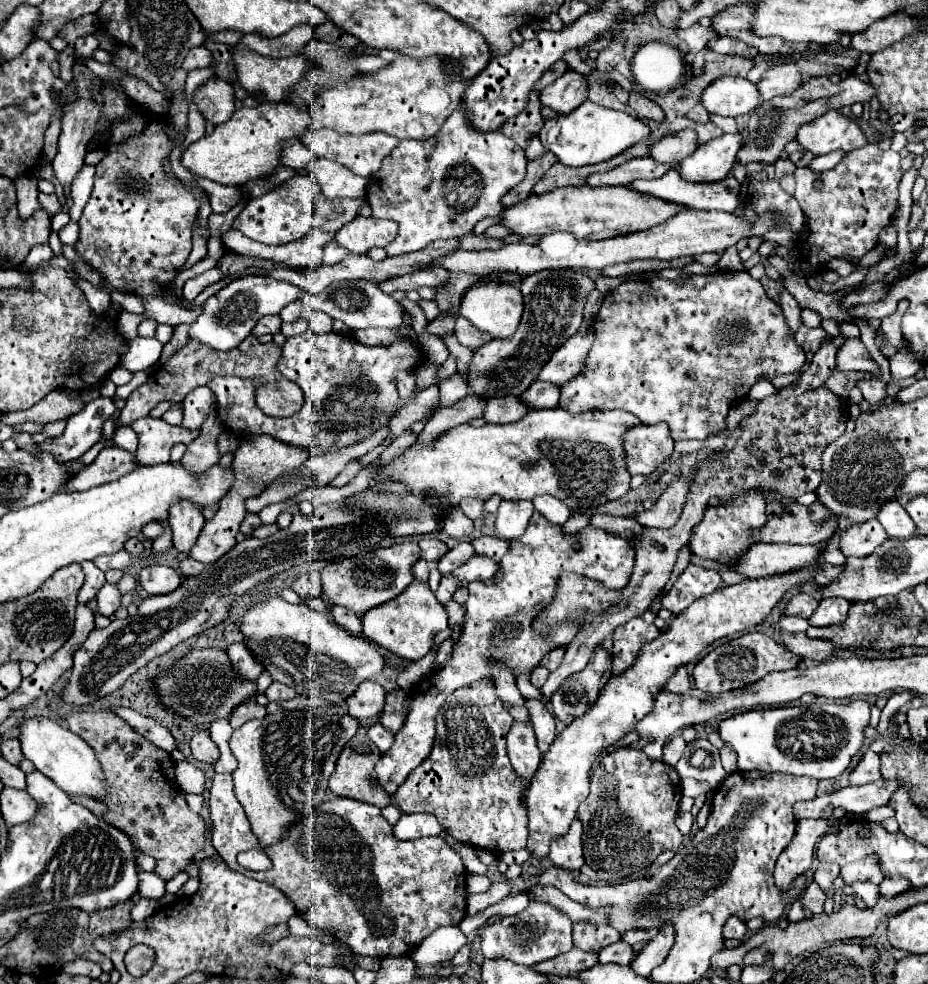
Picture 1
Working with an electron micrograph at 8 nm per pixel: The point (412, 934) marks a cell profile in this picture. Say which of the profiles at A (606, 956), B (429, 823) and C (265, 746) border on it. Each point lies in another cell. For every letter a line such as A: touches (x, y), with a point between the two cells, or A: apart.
A: apart
B: touches (410, 839)
C: touches (249, 820)

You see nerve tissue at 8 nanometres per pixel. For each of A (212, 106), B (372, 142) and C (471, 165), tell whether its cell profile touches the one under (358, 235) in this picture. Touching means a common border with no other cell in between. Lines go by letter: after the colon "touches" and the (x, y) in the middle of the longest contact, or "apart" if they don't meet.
A: apart
B: apart
C: touches (391, 221)

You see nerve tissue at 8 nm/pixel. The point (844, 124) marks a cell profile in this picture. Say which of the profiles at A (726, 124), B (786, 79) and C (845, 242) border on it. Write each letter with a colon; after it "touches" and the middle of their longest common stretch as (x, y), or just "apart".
A: apart
B: apart
C: touches (857, 148)

